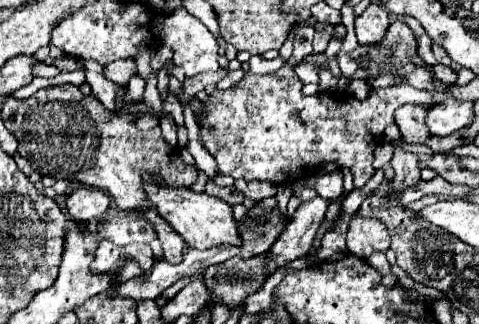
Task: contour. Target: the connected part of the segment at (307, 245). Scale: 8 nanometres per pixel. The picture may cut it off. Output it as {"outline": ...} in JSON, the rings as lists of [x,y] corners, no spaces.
{"outline":[[[316,196],[314,200],[302,202],[296,208],[288,226],[284,228],[280,238],[270,248],[270,252],[274,254],[274,258],[268,260],[268,270],[270,272],[274,272],[278,266],[282,266],[290,260],[306,256],[310,252],[316,230],[318,230],[320,222],[324,220],[328,204],[330,204],[328,198]]]}

